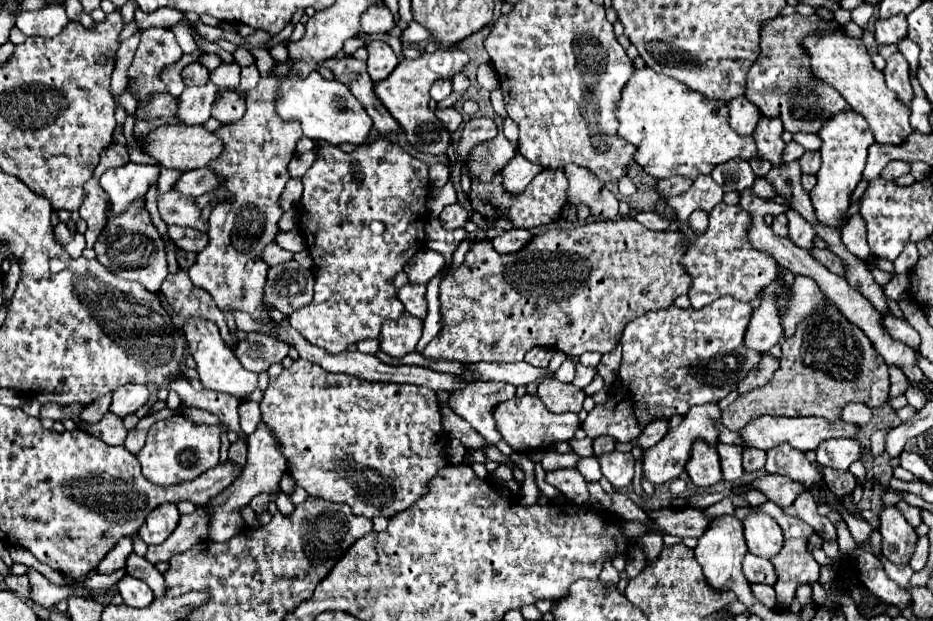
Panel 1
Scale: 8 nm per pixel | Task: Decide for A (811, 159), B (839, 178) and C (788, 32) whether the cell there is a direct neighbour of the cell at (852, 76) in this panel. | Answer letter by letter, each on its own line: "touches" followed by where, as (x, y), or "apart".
A: apart
B: touches (866, 120)
C: touches (815, 75)

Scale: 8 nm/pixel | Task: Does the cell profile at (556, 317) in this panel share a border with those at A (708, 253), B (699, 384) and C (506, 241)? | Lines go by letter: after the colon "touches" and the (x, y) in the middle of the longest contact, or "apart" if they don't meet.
A: touches (686, 272)
B: touches (641, 315)
C: touches (511, 252)

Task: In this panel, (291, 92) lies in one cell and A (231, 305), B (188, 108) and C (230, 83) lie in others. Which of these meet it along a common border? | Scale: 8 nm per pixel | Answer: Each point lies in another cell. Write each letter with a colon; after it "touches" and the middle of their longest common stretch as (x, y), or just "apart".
A: touches (278, 113)
B: apart
C: apart

